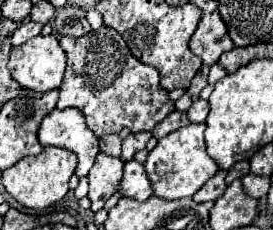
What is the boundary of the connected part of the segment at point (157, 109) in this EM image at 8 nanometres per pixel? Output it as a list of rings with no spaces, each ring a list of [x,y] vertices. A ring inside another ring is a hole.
[[[101,26],[79,40],[61,36],[59,44],[67,54],[67,70],[59,88],[57,108],[79,108],[95,136],[119,134],[121,128],[129,128],[131,132],[151,132],[155,124],[175,110],[175,104],[169,102],[169,92],[159,88],[157,68],[143,66],[129,52],[119,32]]]

